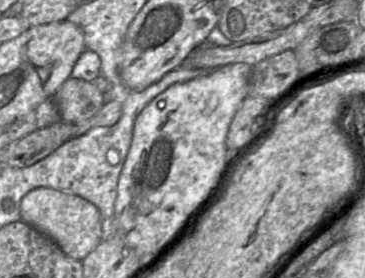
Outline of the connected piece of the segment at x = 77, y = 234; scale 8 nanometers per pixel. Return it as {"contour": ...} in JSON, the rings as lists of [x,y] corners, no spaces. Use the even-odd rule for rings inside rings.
{"contour":[[[37,187],[24,195],[20,203],[21,220],[40,230],[67,256],[82,261],[103,239],[101,215],[91,202],[69,191]]]}

